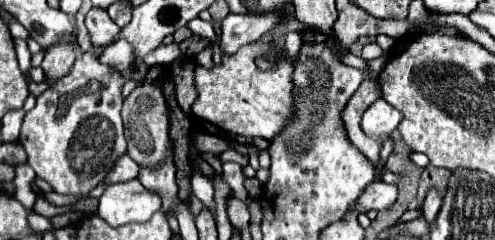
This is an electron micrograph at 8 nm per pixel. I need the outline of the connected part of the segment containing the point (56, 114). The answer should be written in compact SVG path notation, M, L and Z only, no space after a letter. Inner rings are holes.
M83 53L69 75L53 83L37 105L25 115L19 143L27 153L27 163L37 177L45 179L55 193L87 195L105 181L115 161L125 155L127 143L121 121L121 75L97 63L97 53ZM75 139L75 163L73 163Z

